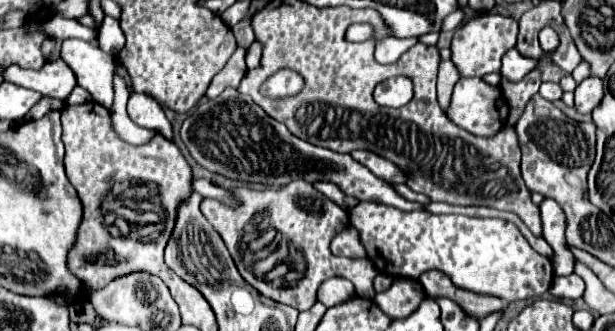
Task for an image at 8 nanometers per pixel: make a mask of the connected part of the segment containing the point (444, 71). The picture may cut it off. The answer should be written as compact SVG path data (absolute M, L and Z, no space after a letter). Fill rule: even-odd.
M442 61L440 63L437 76L437 99L442 109L448 109L454 85L459 79L460 75L458 75L456 65L452 61Z

